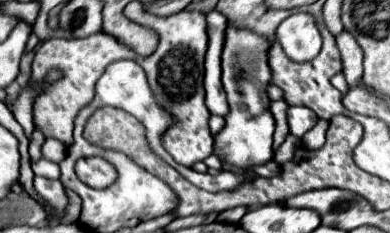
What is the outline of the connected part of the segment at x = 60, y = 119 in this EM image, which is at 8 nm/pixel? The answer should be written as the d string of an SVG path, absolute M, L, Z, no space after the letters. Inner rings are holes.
M97 32L97 34L81 38L81 40L61 40L61 38L47 40L39 48L39 52L33 60L31 82L41 82L51 68L61 68L65 76L59 82L55 82L53 86L49 86L49 90L37 98L35 126L39 126L47 138L51 136L51 138L65 142L67 147L71 146L73 143L73 122L75 122L79 110L93 100L95 84L105 72L105 66L115 60L121 60L121 58L135 58L135 54L105 32Z

